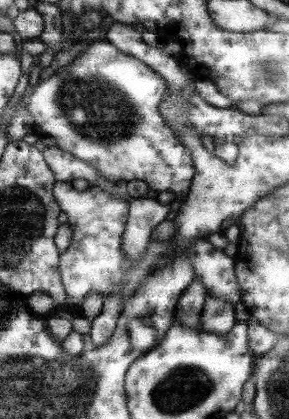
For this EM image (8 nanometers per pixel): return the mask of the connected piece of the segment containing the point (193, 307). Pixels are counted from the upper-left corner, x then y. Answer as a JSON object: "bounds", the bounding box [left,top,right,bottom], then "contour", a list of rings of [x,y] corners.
{"bounds":[176,276,206,331],"contour":[[[195,276],[194,281],[190,283],[189,287],[186,287],[182,297],[178,299],[176,318],[185,325],[184,327],[202,331],[200,314],[206,299],[206,287]]]}

